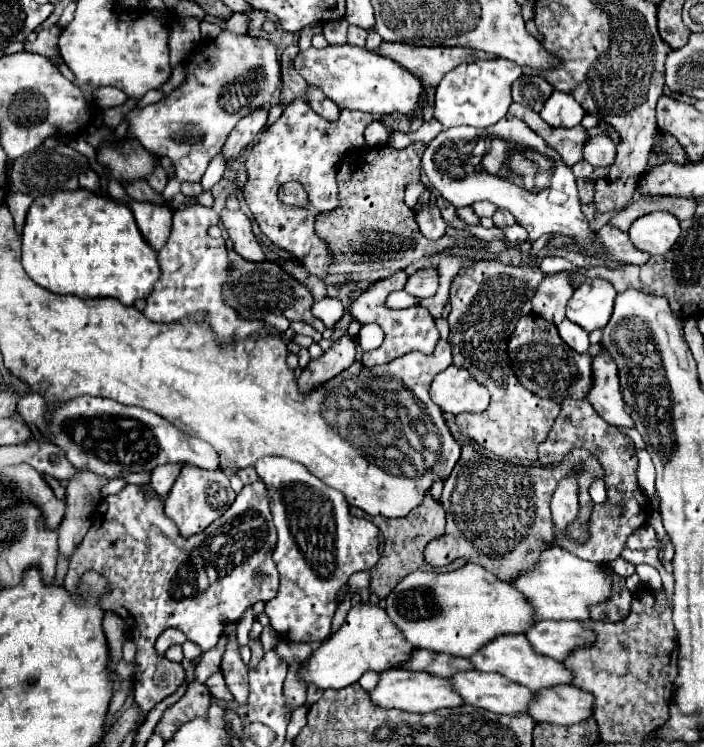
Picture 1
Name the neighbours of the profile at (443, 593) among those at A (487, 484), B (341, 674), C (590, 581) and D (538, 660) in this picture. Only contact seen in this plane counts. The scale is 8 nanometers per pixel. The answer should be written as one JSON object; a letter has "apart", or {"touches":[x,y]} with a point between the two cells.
{"A":{"touches":[489,571]},"B":{"touches":[399,629]},"C":{"touches":[526,599]},"D":{"touches":[495,639]}}

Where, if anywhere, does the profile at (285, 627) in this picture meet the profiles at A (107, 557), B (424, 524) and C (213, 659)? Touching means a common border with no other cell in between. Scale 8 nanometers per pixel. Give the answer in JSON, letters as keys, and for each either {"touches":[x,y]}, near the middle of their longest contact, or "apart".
{"A":{"touches":[276,540]},"B":{"touches":[383,542]},"C":"apart"}

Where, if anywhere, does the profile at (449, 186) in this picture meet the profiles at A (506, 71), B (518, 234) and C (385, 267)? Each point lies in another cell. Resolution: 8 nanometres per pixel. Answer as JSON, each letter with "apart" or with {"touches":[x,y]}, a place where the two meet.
{"A":{"touches":[474,126]},"B":{"touches":[524,229]},"C":{"touches":[420,160]}}

